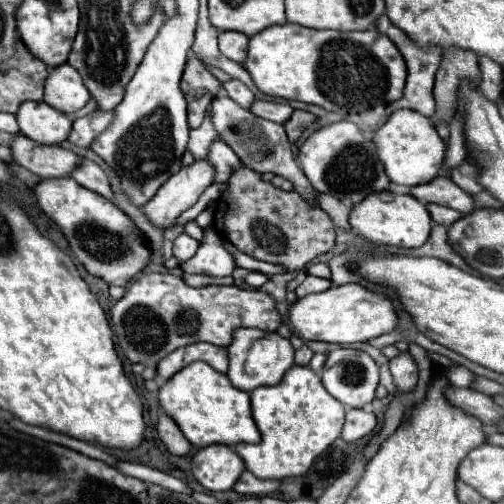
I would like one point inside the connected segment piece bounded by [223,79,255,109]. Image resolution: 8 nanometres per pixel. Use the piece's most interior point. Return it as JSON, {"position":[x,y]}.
{"position":[234,88]}

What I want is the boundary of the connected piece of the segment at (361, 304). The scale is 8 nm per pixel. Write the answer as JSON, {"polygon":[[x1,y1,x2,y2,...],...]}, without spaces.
{"polygon":[[349,283,297,299,289,309,289,323,305,341,349,345,357,341,369,341,373,337,393,331,397,325,397,315,389,297,367,291,357,283]]}

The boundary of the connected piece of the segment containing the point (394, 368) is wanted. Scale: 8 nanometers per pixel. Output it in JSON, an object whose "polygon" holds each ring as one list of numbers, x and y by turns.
{"polygon":[[409,351,399,353,395,359,389,361,389,369,393,373,395,385,399,391,409,393,413,389,413,385,417,385,417,377,419,377,419,369,415,359,411,357]]}

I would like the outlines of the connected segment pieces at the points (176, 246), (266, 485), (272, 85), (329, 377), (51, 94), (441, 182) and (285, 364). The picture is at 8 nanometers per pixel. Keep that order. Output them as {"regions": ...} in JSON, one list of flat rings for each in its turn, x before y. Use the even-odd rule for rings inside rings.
{"regions":[[[187,233,179,235,179,237,175,239,175,243,173,243,173,255,175,255,175,259,179,261,179,265,183,265,187,259,191,259,191,257,195,255,197,247,199,247,197,241,195,241,193,237,189,237]],[[243,471,241,479,235,483,235,491,241,493,241,495,271,495,273,491,279,489,279,481,267,481,267,479,257,479,253,473,249,471]],[[271,25,261,33,253,35,249,41,247,55,247,71,251,73,255,85,269,97,281,99,297,99,303,103,311,103,335,113,349,113,351,107,369,109,379,103,393,103,401,99,407,67,403,55,397,51,395,43,379,31,319,31,307,29,301,25]],[[335,349,327,355,321,379,323,379,325,389,337,401,341,401,347,407,361,409,375,399,375,389,379,385,379,369,377,369,375,361,363,351,359,355,355,349]],[[69,63,49,71,45,79,45,103,67,115,79,111,91,99,81,75]],[[435,177,429,183,415,185,411,187,409,195,425,203,437,203,437,205,457,209,461,213,473,211,473,199,465,191,461,191,449,177]],[[237,329,233,343,229,347,229,381,241,391,253,391,261,385,277,385,285,371,293,367,293,353,289,339,283,339,277,333,265,333,261,329]]]}

